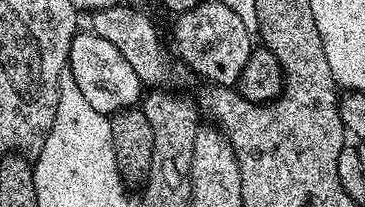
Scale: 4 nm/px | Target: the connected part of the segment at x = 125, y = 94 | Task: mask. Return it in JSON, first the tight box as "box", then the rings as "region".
{"box":[67,32,145,116],"region":[[[90,32],[76,33],[69,48],[67,66],[73,72],[73,80],[77,80],[77,88],[81,88],[81,96],[85,96],[85,100],[89,100],[97,112],[108,116],[134,107],[145,90],[137,72],[129,68],[129,60],[125,60],[125,56],[121,56],[121,52],[113,48],[109,40],[101,40],[101,36]]]}

